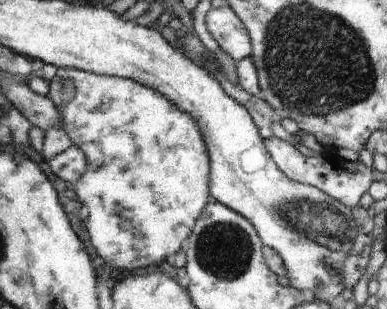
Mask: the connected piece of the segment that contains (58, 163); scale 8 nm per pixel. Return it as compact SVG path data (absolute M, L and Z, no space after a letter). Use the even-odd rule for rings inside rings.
M77 145L71 146L50 162L50 168L57 176L73 184L88 171L88 166L87 153Z

